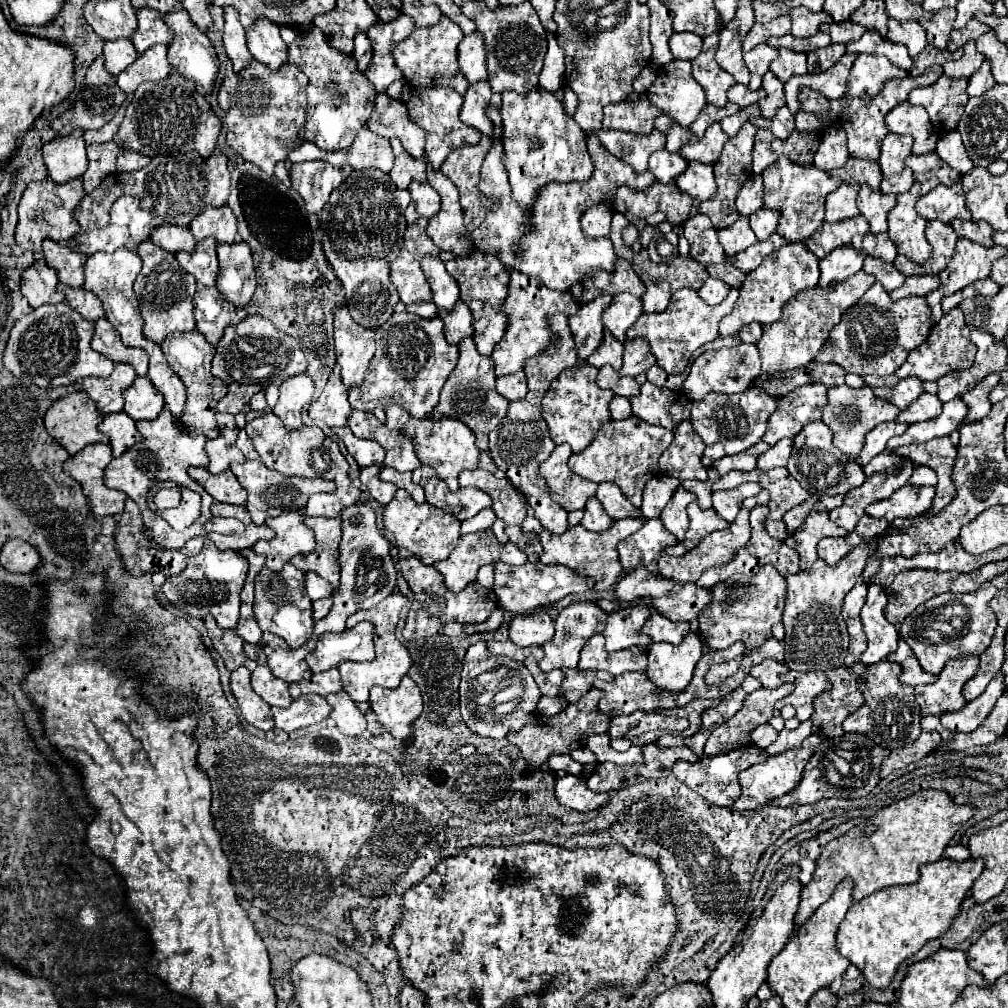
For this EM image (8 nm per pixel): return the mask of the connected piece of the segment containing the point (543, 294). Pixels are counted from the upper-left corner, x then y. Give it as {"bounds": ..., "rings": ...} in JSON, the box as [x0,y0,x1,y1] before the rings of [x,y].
{"bounds":[492,269,580,375],"rings":[[[510,269],[510,283],[508,283],[508,297],[502,305],[502,313],[508,317],[508,329],[504,333],[504,339],[496,345],[492,351],[496,375],[508,375],[523,370],[528,359],[538,357],[544,353],[544,349],[558,345],[556,333],[552,333],[548,319],[554,313],[576,313],[580,309],[578,301],[570,293],[558,293],[550,291],[542,285],[538,277],[528,277],[520,273],[518,269]]]}

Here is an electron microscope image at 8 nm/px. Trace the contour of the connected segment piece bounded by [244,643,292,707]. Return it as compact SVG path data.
M244 645L244 649L248 651L250 659L254 659L258 663L258 667L252 673L252 689L270 705L274 707L288 707L292 703L292 697L288 693L288 683L282 679L276 679L264 659L264 653L260 651L258 645Z

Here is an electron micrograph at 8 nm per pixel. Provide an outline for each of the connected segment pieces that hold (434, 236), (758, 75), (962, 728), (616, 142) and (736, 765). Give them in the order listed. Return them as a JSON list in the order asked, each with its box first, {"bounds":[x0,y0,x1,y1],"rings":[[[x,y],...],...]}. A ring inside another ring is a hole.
[{"bounds":[428,167,474,257],"rings":[[[428,167],[428,183],[440,193],[442,197],[442,209],[428,221],[428,237],[442,249],[450,251],[456,257],[468,257],[474,251],[472,235],[468,229],[464,229],[462,219],[462,207],[460,207],[460,193],[456,185],[448,177],[444,177],[440,171],[434,171]]]},{"bounds":[744,43,778,91],"rings":[[[766,43],[756,45],[752,51],[744,53],[744,61],[746,61],[746,65],[748,65],[748,69],[750,69],[750,75],[752,75],[748,89],[752,89],[752,91],[760,89],[762,77],[764,77],[764,73],[768,71],[770,63],[772,63],[776,57],[778,57],[778,51],[772,49],[770,45],[766,45]]]},{"bounds":[942,671,1004,733],"rings":[[[1002,671],[988,683],[988,687],[984,689],[984,693],[970,701],[966,705],[966,709],[956,711],[956,713],[944,713],[942,715],[942,727],[950,729],[952,733],[972,733],[992,711],[992,707],[996,705],[998,697],[1004,693],[1004,677]]]},{"bounds":[596,129,666,173],"rings":[[[598,129],[596,131],[600,143],[618,159],[628,163],[636,173],[644,173],[648,169],[648,157],[664,149],[666,137],[662,131],[652,131],[646,137],[638,137],[632,133],[620,133],[620,131],[608,131],[608,129]]]},{"bounds":[672,745,768,807],"rings":[[[748,745],[746,747],[740,747],[736,751],[730,751],[730,753],[722,753],[722,755],[714,755],[714,757],[704,757],[702,761],[698,763],[688,763],[688,761],[676,761],[672,773],[682,781],[686,783],[690,789],[694,789],[696,793],[700,793],[706,801],[710,801],[712,805],[718,805],[718,807],[730,807],[738,797],[740,797],[740,785],[738,785],[738,773],[742,769],[748,769],[750,765],[754,763],[760,763],[768,757],[766,751],[762,751],[760,747],[756,745]]]}]

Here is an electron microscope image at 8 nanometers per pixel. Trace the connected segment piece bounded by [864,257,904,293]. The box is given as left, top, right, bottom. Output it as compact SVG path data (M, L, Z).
M866 257L864 259L864 271L874 275L882 283L884 291L888 291L888 293L898 289L904 283L904 275L900 271L896 271L896 267L892 263L884 263L876 257Z

